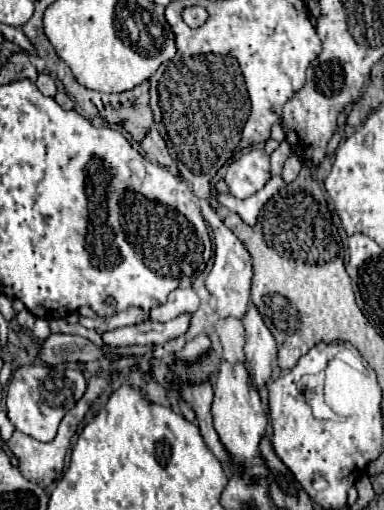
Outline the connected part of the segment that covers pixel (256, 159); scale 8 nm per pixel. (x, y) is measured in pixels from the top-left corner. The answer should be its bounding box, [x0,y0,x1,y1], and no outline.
[225,148,269,198]

